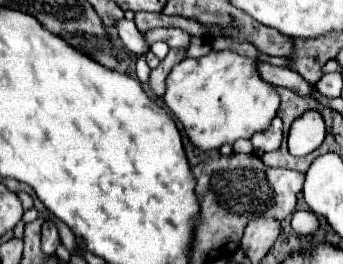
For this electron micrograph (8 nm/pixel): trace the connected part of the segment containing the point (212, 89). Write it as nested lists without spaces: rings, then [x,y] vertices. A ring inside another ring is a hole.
[[[211,50],[207,56],[197,60],[195,58],[181,60],[167,76],[167,90],[165,90],[163,102],[175,114],[175,118],[183,124],[191,144],[203,152],[219,150],[223,144],[233,144],[239,138],[251,138],[255,132],[265,130],[275,118],[279,108],[279,96],[271,84],[259,78],[257,62],[253,58],[239,56],[231,50],[221,50],[221,52]]]

